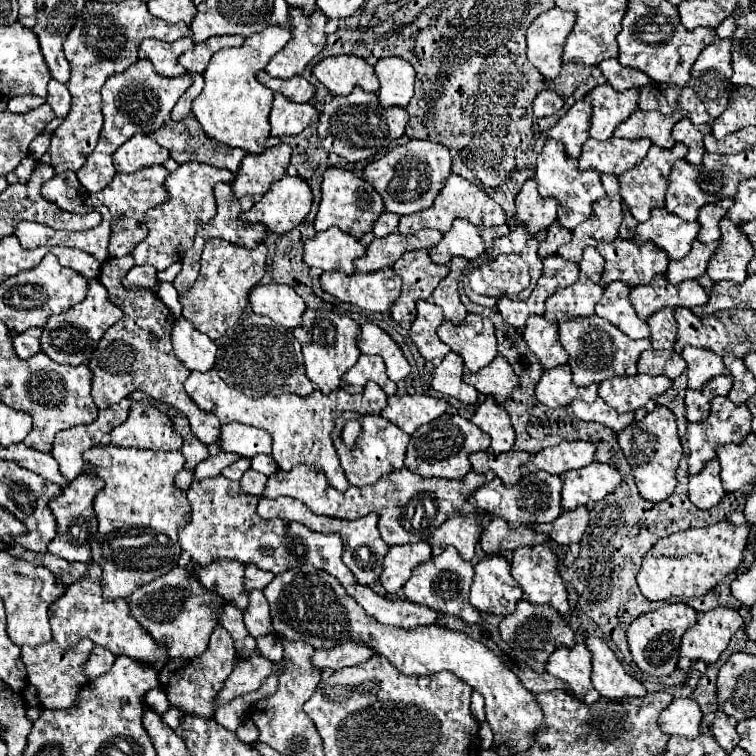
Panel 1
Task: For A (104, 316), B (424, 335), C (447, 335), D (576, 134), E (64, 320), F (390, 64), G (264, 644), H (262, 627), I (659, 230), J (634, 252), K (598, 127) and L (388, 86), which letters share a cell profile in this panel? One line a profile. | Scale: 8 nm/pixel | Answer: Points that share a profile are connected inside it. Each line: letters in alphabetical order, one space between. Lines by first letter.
A E
B
C
D
F L
G
H
I
J
K

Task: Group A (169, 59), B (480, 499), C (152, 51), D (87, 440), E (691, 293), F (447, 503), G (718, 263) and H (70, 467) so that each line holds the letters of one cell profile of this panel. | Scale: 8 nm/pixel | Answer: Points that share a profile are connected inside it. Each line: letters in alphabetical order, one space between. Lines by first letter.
A C
B
D H
E
F
G

